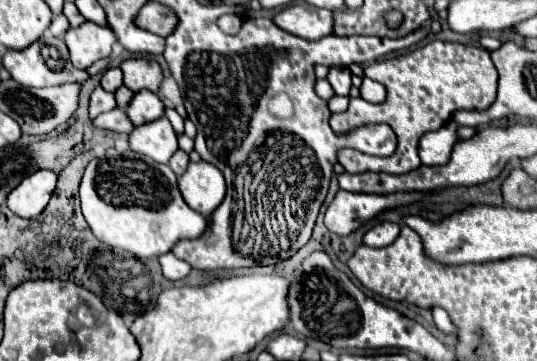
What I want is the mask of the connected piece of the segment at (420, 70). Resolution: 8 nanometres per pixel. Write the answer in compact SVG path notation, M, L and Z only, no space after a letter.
M432 41L410 53L378 61L378 65L368 65L364 75L386 85L386 101L372 105L364 99L350 99L350 107L344 113L330 117L330 127L334 133L344 135L364 124L388 123L398 135L398 149L386 158L342 149L338 161L348 173L371 171L400 175L417 169L421 165L418 139L424 133L446 125L456 109L488 109L494 103L498 89L498 71L486 49L448 41Z

